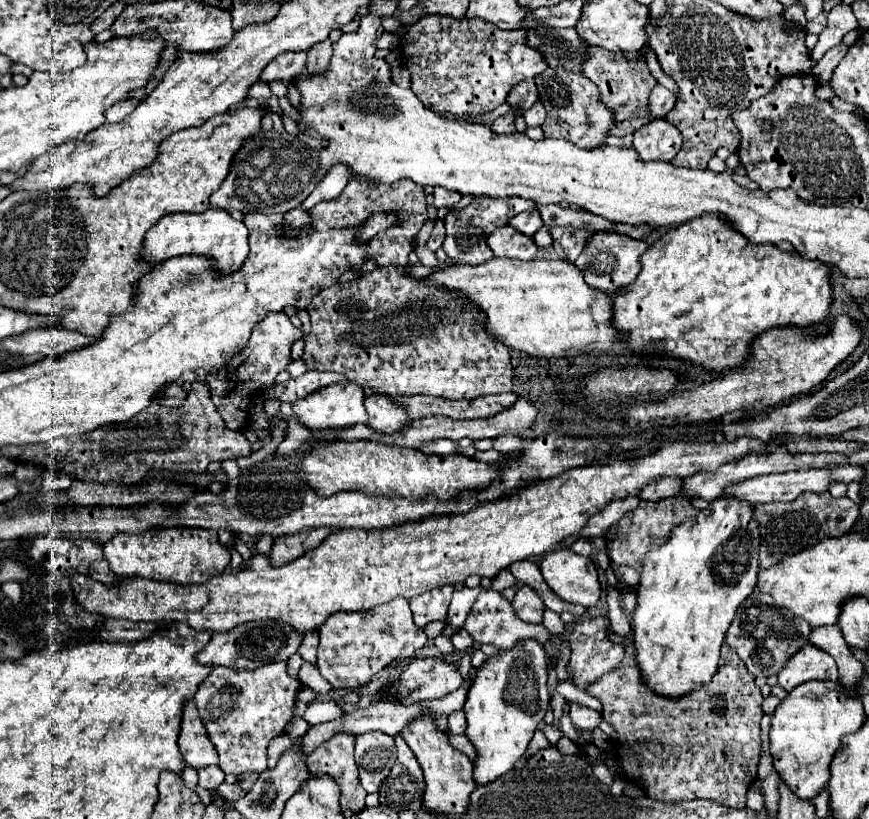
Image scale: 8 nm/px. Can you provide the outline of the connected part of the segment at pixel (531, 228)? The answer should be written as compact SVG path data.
M525 210L525 212L509 218L509 226L513 226L515 230L519 230L525 236L533 236L543 226L543 222L541 222L541 216L537 210Z

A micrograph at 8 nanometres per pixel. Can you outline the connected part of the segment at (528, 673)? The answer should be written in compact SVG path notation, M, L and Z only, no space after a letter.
M521 642L513 650L499 650L497 656L477 668L463 708L467 718L465 736L477 750L477 758L473 760L473 780L477 786L485 786L509 772L525 754L533 732L543 722L549 706L545 660L541 644Z

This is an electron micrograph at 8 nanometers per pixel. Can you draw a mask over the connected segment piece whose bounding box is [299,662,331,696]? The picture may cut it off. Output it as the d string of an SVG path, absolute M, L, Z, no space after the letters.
M305 662L305 664L301 666L301 670L299 670L299 680L301 680L305 686L309 686L315 694L323 694L323 696L325 696L325 694L331 692L329 682L319 674L319 670L317 670L315 664Z

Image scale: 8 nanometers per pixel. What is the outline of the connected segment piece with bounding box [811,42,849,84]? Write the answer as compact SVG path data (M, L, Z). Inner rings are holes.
M841 42L839 46L831 48L831 50L813 66L811 74L817 76L817 82L819 82L819 84L827 84L827 82L831 80L831 74L833 74L833 70L835 70L835 66L845 58L847 50L849 50L849 48Z

